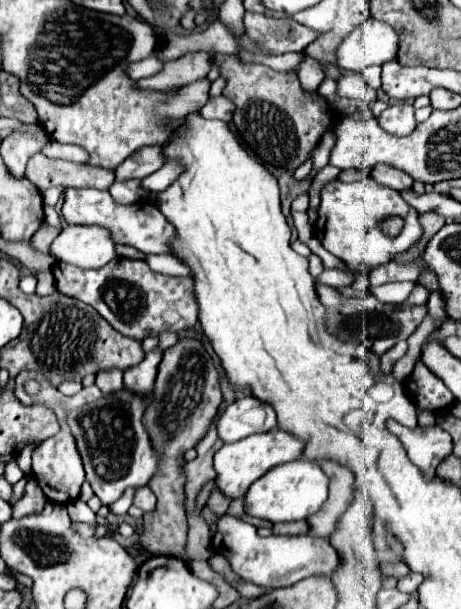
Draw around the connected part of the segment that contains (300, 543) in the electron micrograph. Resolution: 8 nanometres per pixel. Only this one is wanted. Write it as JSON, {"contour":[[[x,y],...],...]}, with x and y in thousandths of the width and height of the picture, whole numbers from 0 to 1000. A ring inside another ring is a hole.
{"contour":[[[482,847],[473,857],[473,870],[460,880],[464,906],[490,913],[503,936],[573,966],[616,966],[668,946],[720,946],[729,929],[738,929],[733,903],[725,903],[716,883],[690,883],[672,877],[651,880],[560,880],[547,860],[525,857],[508,847]]]}

